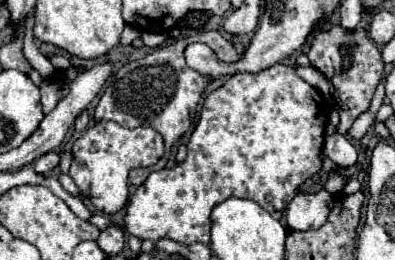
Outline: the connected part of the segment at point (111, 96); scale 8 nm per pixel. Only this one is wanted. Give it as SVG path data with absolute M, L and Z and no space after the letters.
M200 31L191 36L191 38L179 38L177 42L169 44L169 46L159 46L155 48L149 56L135 60L135 62L127 62L125 66L121 66L107 82L107 88L95 108L95 120L113 120L119 126L125 128L137 128L137 126L151 126L155 128L159 134L163 134L165 138L165 150L167 154L163 156L163 160L151 168L135 168L129 172L129 184L133 186L141 186L147 176L155 170L165 168L171 148L179 142L179 138L189 130L189 126L195 120L195 112L197 112L197 104L199 98L203 96L203 92L207 90L207 86L211 84L211 78L205 74L195 72L193 68L187 66L185 62L185 48L191 42L203 42L207 44L221 62L237 62L241 56L237 54L237 50L233 48L233 44L229 40L225 40L219 32Z

